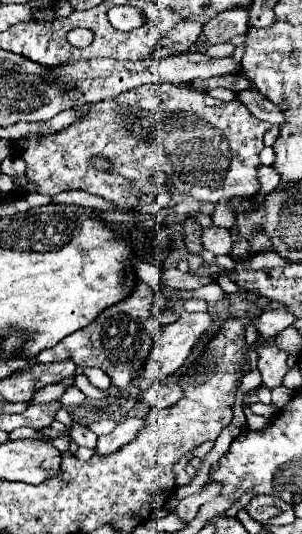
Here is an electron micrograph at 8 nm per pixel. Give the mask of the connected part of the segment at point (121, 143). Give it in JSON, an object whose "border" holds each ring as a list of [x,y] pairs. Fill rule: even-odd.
{"border":[[[146,84],[138,90],[122,92],[116,98],[98,104],[84,104],[76,110],[86,110],[88,116],[54,136],[32,138],[20,146],[20,156],[26,162],[26,178],[38,186],[40,194],[54,196],[64,190],[86,190],[114,202],[122,210],[130,210],[138,206],[140,194],[156,192],[152,186],[152,174],[164,170],[172,178],[172,190],[168,192],[174,202],[180,202],[184,196],[210,200],[216,204],[216,212],[212,216],[214,224],[222,228],[232,228],[236,210],[230,206],[230,200],[252,198],[260,188],[256,176],[256,170],[260,166],[258,154],[264,148],[262,138],[272,126],[254,118],[240,100],[220,102],[208,96],[208,92],[196,90],[194,86],[176,88],[172,84]],[[96,154],[102,154],[110,160],[110,172],[100,172],[90,166],[90,158]]]}

